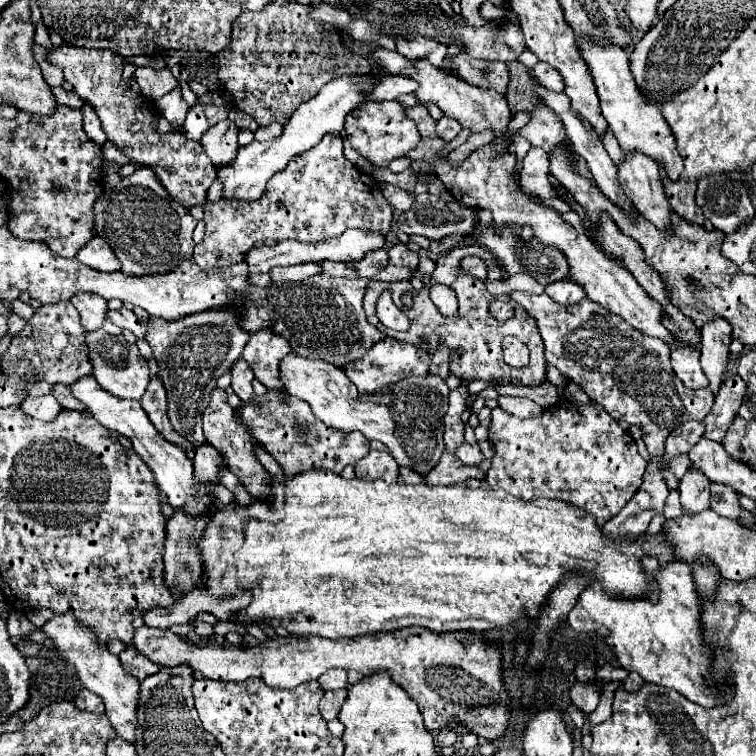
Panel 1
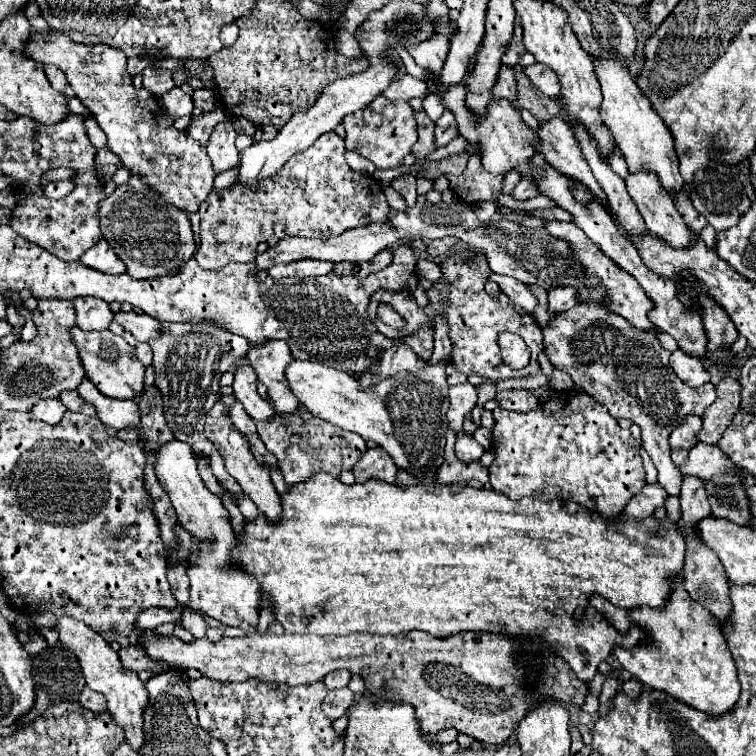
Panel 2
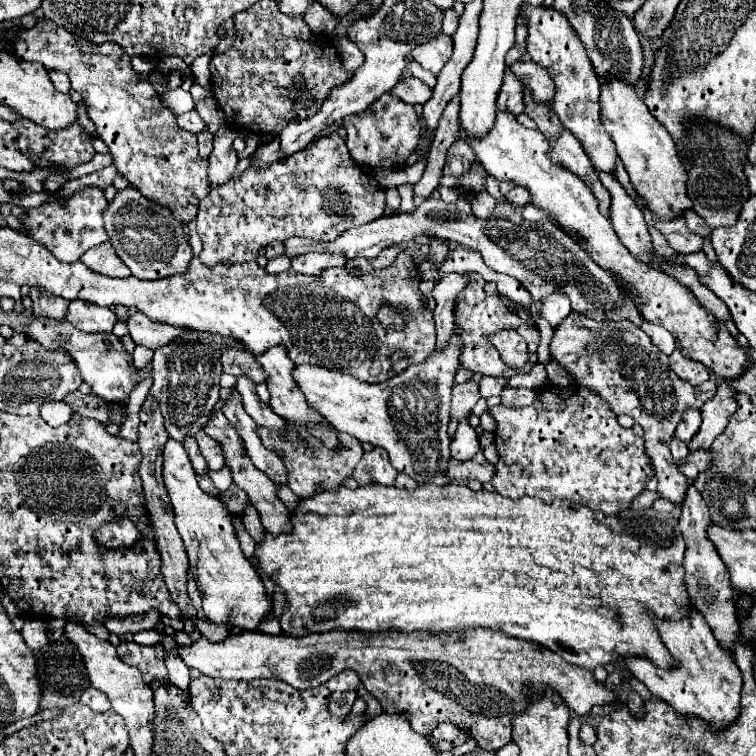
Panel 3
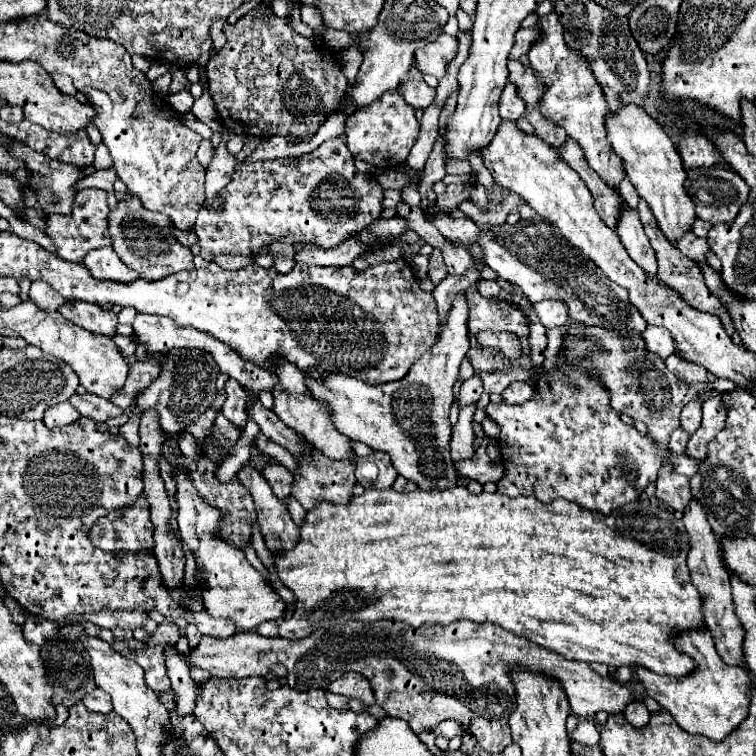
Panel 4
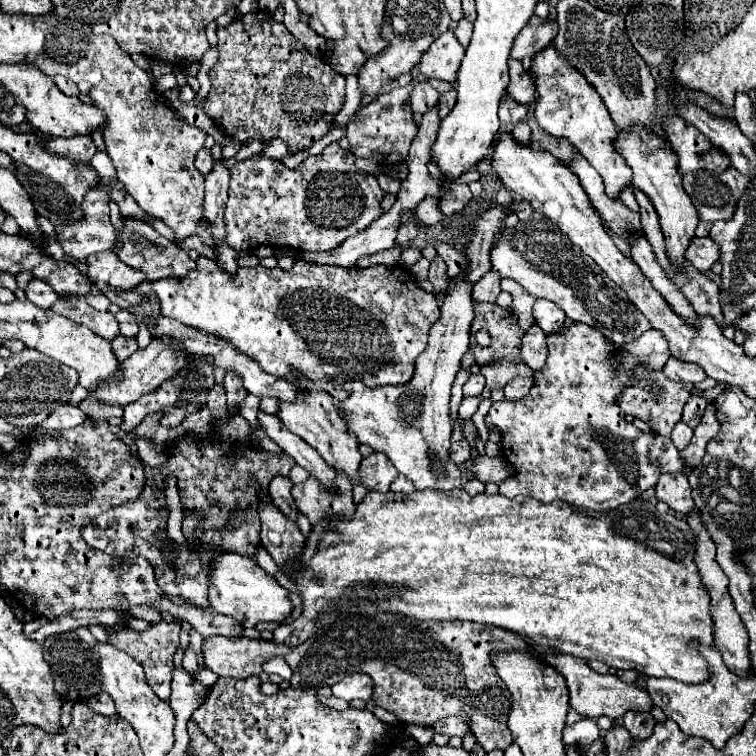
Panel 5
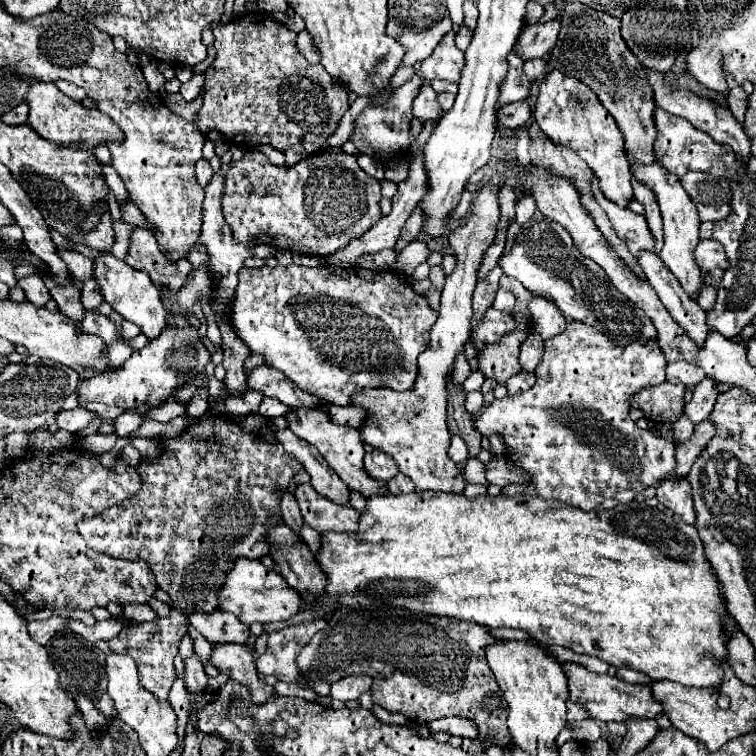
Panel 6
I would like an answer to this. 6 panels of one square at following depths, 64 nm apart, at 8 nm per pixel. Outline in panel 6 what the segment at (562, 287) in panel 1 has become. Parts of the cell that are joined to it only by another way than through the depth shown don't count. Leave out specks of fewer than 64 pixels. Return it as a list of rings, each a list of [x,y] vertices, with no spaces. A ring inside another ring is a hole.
[[[536,298],[530,302],[530,312],[532,312],[532,328],[542,334],[542,338],[552,338],[566,328],[566,318],[558,310],[556,304],[552,304],[546,298]]]

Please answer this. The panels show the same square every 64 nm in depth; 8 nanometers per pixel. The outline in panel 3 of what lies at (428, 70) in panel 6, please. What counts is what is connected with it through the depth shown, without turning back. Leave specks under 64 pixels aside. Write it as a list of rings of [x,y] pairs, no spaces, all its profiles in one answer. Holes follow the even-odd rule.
[[[440,33],[436,38],[432,38],[428,44],[416,46],[410,54],[422,68],[430,70],[432,74],[438,74],[452,54],[452,38]]]

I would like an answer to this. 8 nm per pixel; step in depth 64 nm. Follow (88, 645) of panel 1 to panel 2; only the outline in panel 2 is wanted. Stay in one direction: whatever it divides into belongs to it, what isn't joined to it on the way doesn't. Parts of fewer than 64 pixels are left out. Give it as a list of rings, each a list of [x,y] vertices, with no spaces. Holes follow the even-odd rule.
[[[62,616],[62,618],[58,618],[58,624],[54,628],[58,630],[60,644],[78,658],[86,686],[104,694],[104,698],[108,702],[108,712],[110,712],[112,720],[116,720],[116,724],[122,726],[122,730],[126,734],[126,742],[134,750],[140,750],[142,740],[144,740],[142,712],[144,712],[146,702],[148,702],[148,692],[144,688],[144,682],[140,682],[136,672],[126,670],[120,664],[118,654],[114,650],[110,650],[108,642],[98,632],[94,632],[90,626],[86,626],[84,622],[78,622],[70,616]]]

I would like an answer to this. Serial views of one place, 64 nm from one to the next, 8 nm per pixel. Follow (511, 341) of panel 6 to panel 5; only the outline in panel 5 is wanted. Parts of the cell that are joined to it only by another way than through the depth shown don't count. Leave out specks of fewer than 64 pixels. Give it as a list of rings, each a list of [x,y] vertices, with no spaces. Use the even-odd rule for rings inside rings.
[[[504,362],[504,364],[488,364],[488,368],[480,368],[482,376],[486,378],[486,386],[490,390],[502,390],[514,378],[532,378],[532,368],[524,362]]]

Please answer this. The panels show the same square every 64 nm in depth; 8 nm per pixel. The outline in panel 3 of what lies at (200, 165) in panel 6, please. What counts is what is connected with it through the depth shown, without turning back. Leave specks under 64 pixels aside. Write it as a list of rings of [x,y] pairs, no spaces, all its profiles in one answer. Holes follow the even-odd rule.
[[[206,128],[206,130],[198,132],[196,138],[198,138],[198,144],[200,144],[200,154],[206,158],[210,154],[210,150],[212,150],[212,134],[210,134],[210,130]]]

